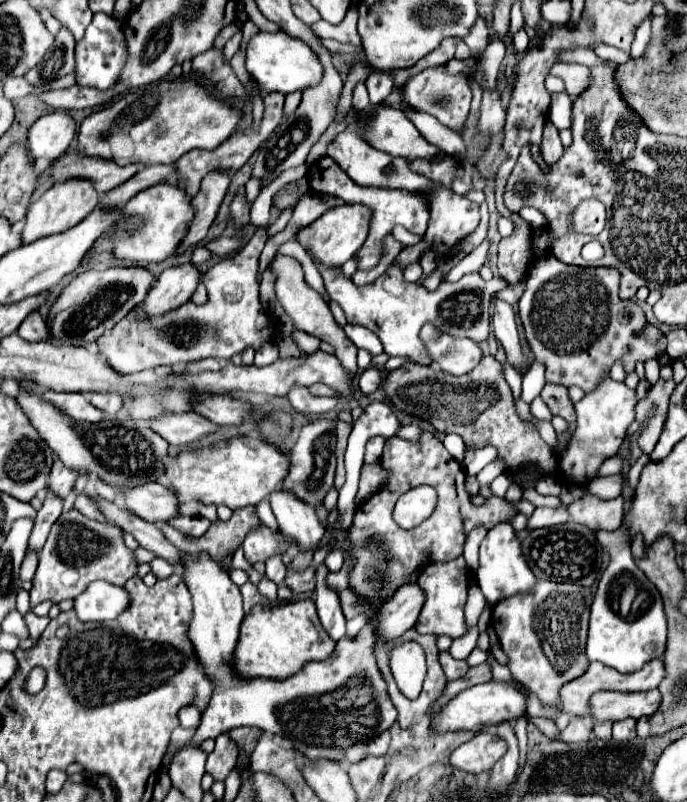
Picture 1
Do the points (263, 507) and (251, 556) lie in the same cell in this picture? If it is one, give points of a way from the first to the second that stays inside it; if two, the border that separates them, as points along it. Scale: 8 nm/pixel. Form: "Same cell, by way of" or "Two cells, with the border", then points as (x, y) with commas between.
Two cells, with the border (261, 523), (271, 527), (271, 529), (274, 529), (275, 531), (277, 531), (277, 529)

